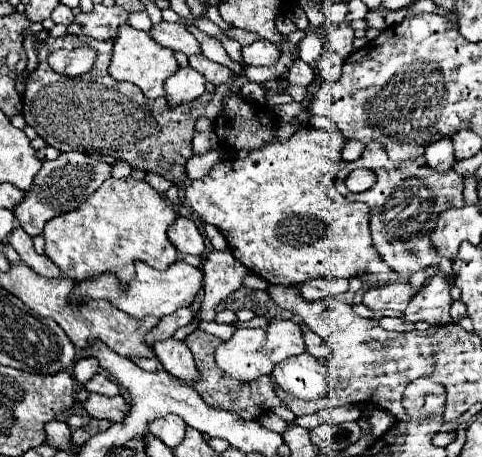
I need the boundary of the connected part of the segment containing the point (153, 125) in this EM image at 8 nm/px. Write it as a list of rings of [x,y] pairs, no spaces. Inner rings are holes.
[[[85,36],[47,38],[43,42],[43,48],[39,50],[39,68],[25,80],[23,118],[31,128],[35,128],[35,132],[45,140],[47,146],[53,146],[59,152],[77,150],[83,154],[111,154],[113,158],[125,160],[131,168],[155,172],[173,184],[185,182],[185,164],[193,156],[191,140],[195,134],[195,120],[199,116],[215,120],[223,112],[223,98],[233,92],[239,94],[245,82],[265,82],[277,76],[281,78],[287,72],[289,60],[293,60],[289,58],[289,54],[283,54],[273,66],[243,66],[243,74],[233,74],[233,78],[219,84],[215,92],[205,92],[201,98],[197,98],[197,102],[169,110],[163,98],[147,100],[141,90],[131,82],[119,82],[109,78],[107,66],[111,58],[111,48],[113,40],[99,42]],[[81,46],[97,50],[97,62],[93,64],[89,76],[47,76],[47,64],[43,64],[43,60],[51,52],[55,52],[57,48]]]

